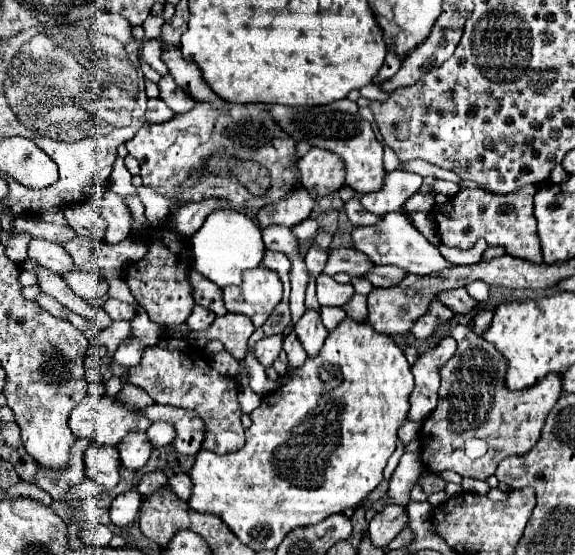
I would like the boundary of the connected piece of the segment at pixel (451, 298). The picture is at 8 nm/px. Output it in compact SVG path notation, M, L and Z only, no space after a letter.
M452 289L442 293L442 297L438 297L438 301L442 301L446 307L454 309L456 313L470 313L472 309L476 309L480 303L476 299L472 299L468 295L466 289Z

